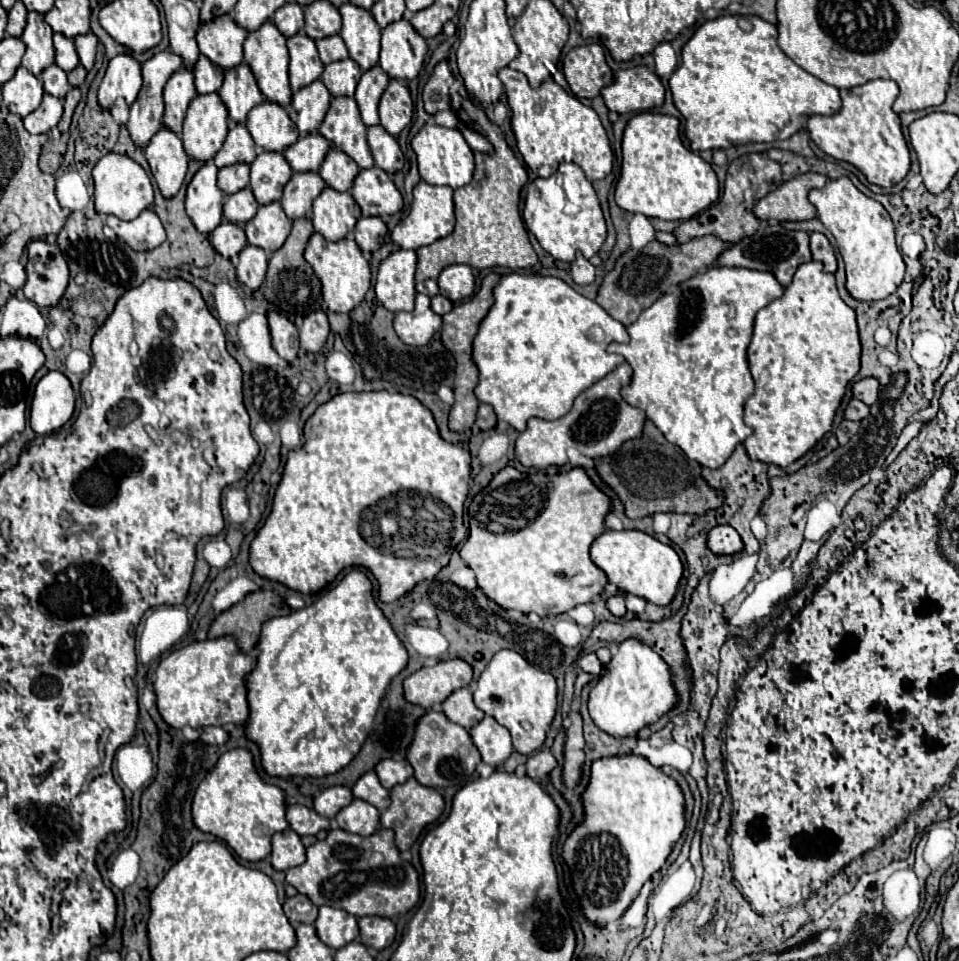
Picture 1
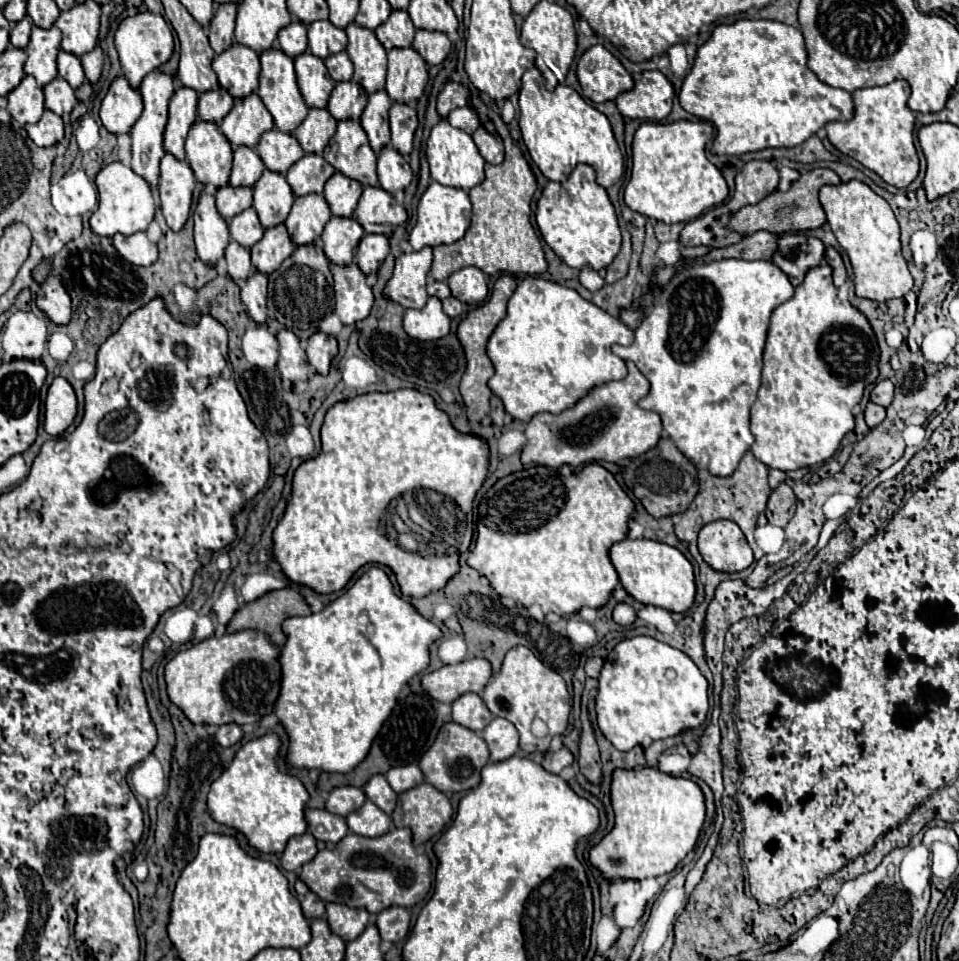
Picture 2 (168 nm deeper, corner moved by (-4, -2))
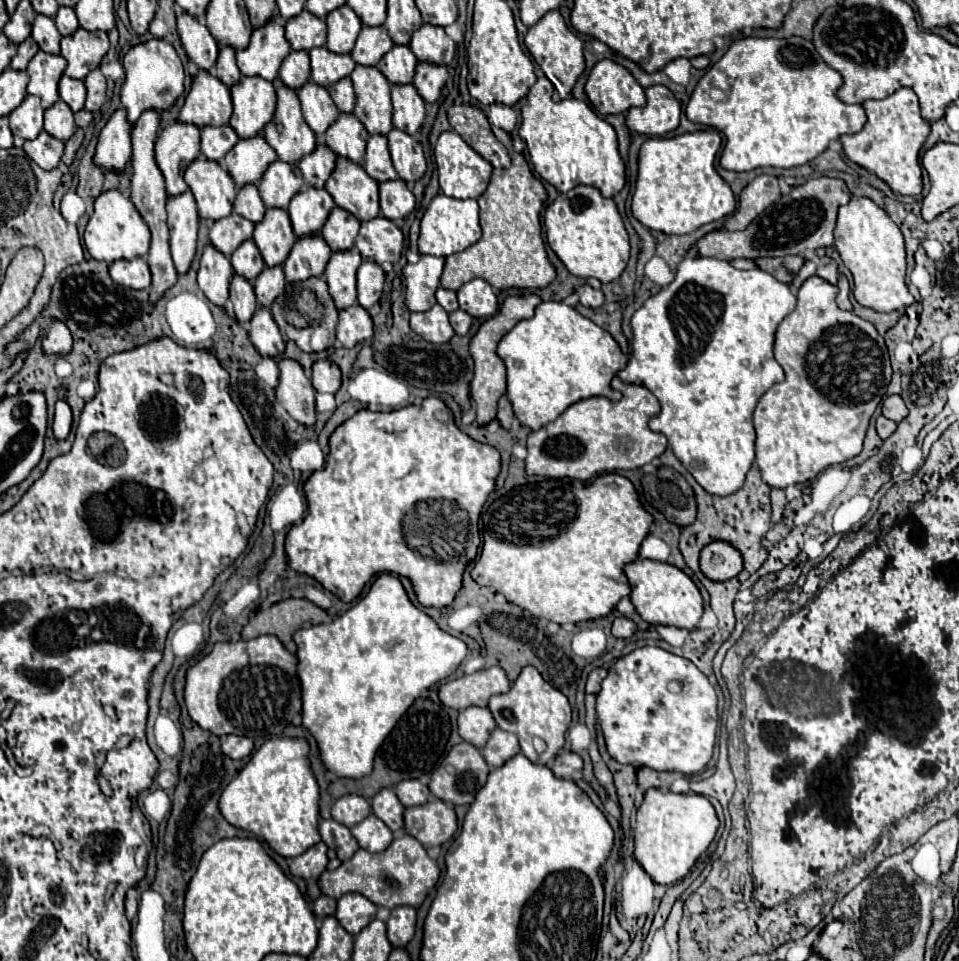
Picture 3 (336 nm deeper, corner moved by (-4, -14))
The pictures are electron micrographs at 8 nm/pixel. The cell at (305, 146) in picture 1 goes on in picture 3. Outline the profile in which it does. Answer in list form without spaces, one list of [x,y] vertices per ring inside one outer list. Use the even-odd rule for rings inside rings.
[[[305,186],[289,204],[289,220],[295,238],[301,240],[305,236],[321,232],[333,206],[335,204],[329,200],[329,192],[325,192],[325,188]]]

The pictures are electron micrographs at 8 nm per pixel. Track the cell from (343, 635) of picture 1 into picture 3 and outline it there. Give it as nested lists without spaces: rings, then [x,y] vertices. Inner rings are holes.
[[[381,574],[371,584],[367,596],[343,616],[337,616],[327,624],[301,628],[295,632],[293,640],[297,644],[297,672],[303,690],[303,726],[315,736],[327,770],[333,770],[343,778],[363,778],[371,774],[377,748],[395,728],[397,720],[421,696],[423,690],[455,674],[467,654],[467,644],[461,638],[441,630],[429,614],[417,608],[409,600],[401,580],[393,574]],[[391,640],[401,640],[395,652],[385,648]]]

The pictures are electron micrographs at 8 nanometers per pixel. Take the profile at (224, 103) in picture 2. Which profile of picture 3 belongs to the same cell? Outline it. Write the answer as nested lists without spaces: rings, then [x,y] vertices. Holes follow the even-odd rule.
[[[229,126],[201,130],[201,154],[211,162],[221,162],[235,144],[237,134]]]

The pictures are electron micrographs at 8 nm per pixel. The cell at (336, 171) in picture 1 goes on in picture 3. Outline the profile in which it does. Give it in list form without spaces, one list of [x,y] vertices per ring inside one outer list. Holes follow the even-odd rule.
[[[335,206],[329,214],[329,220],[325,222],[325,228],[321,230],[321,236],[329,244],[331,252],[345,252],[355,246],[357,232],[357,220],[353,220],[353,216],[345,216],[345,212]]]

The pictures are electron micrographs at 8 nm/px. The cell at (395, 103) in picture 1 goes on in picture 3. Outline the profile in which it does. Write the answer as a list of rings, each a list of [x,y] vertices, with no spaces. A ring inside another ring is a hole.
[[[393,128],[389,132],[387,140],[389,140],[391,160],[393,160],[393,166],[399,174],[399,178],[403,182],[407,182],[409,186],[415,184],[417,180],[421,180],[427,170],[427,162],[425,162],[421,144],[413,136],[409,136],[397,128]]]

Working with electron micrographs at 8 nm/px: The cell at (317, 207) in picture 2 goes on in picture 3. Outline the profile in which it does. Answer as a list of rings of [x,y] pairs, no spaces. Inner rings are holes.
[[[321,234],[297,240],[293,252],[289,254],[289,260],[285,260],[283,264],[285,280],[289,284],[295,284],[313,276],[321,276],[325,272],[329,256],[329,246],[325,244],[325,240],[321,240]]]

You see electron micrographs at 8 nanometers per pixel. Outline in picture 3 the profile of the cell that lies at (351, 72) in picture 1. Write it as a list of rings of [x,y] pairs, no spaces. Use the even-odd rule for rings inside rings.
[[[341,114],[325,132],[325,144],[341,158],[363,166],[369,134],[353,114]]]

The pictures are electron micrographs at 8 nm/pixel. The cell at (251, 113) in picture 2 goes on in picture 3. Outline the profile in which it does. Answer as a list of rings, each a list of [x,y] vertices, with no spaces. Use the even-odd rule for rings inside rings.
[[[261,136],[261,140],[239,140],[233,146],[233,152],[225,156],[223,166],[233,178],[235,186],[243,188],[247,184],[259,182],[269,164],[273,164],[275,160],[277,154],[273,152],[273,148],[269,148],[265,138]]]

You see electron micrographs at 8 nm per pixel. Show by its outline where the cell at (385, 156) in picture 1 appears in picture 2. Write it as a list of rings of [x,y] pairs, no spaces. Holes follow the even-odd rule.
[[[391,144],[381,148],[377,156],[377,174],[379,174],[379,186],[391,194],[395,190],[407,188],[413,178],[409,162]]]

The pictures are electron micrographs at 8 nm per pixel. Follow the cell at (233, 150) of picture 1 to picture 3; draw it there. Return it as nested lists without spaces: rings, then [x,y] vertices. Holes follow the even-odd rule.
[[[249,184],[249,188],[241,188],[237,190],[237,200],[233,204],[233,212],[251,220],[253,224],[261,222],[265,216],[265,206],[261,204],[261,196],[257,186]]]

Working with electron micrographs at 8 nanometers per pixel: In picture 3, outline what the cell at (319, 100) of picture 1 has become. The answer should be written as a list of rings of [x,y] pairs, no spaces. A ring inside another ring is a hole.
[[[319,142],[317,150],[299,162],[299,170],[305,182],[313,188],[323,188],[327,178],[335,170],[335,158],[337,156],[333,156],[333,152],[329,152],[329,148],[325,148],[325,144]]]

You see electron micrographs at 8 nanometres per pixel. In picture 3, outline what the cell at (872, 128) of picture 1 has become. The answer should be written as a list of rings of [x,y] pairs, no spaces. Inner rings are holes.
[[[899,88],[883,100],[867,100],[863,104],[867,112],[867,124],[861,132],[841,136],[847,158],[865,170],[885,180],[895,194],[921,194],[921,166],[919,152],[929,136],[931,124],[919,114],[919,100],[911,88]]]

